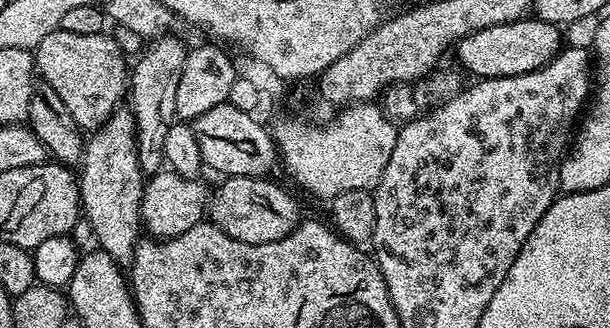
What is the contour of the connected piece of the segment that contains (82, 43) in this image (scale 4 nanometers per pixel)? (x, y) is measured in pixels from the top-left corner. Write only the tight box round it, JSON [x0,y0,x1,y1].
[34,28,130,131]

